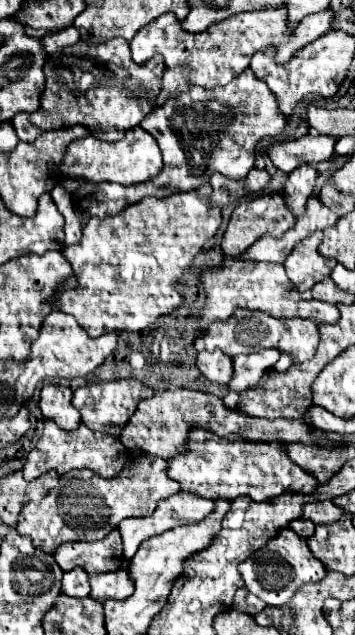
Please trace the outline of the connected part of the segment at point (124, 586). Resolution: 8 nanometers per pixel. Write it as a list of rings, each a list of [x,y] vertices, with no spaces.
[[[122,566],[120,570],[108,572],[108,574],[92,574],[90,586],[92,586],[92,598],[96,598],[100,602],[104,602],[106,598],[122,600],[134,592],[132,578],[130,578],[126,566]]]

